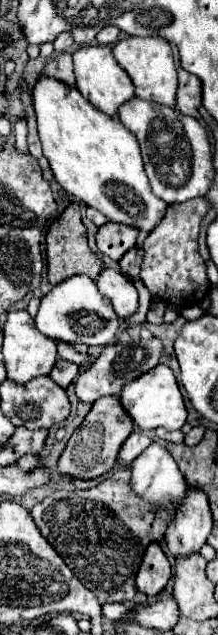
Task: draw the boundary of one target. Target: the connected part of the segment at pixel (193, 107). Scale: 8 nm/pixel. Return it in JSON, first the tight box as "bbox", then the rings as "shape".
{"bbox":[177,69,201,117],"shape":[[[179,69],[179,87],[177,87],[177,109],[183,115],[199,117],[201,107],[201,81],[187,73],[185,69]]]}

